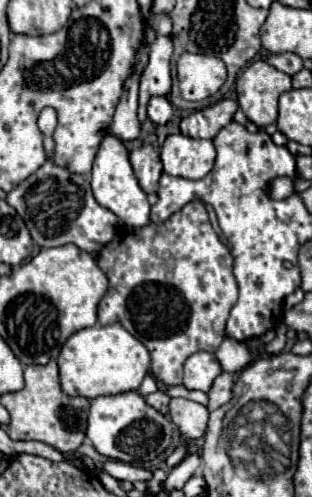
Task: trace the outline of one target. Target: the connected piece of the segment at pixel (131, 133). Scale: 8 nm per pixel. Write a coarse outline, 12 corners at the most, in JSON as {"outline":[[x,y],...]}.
{"outline":[[145,27],[133,75],[125,83],[109,133],[121,141],[141,135],[137,119],[139,73],[147,65],[155,29]]}

